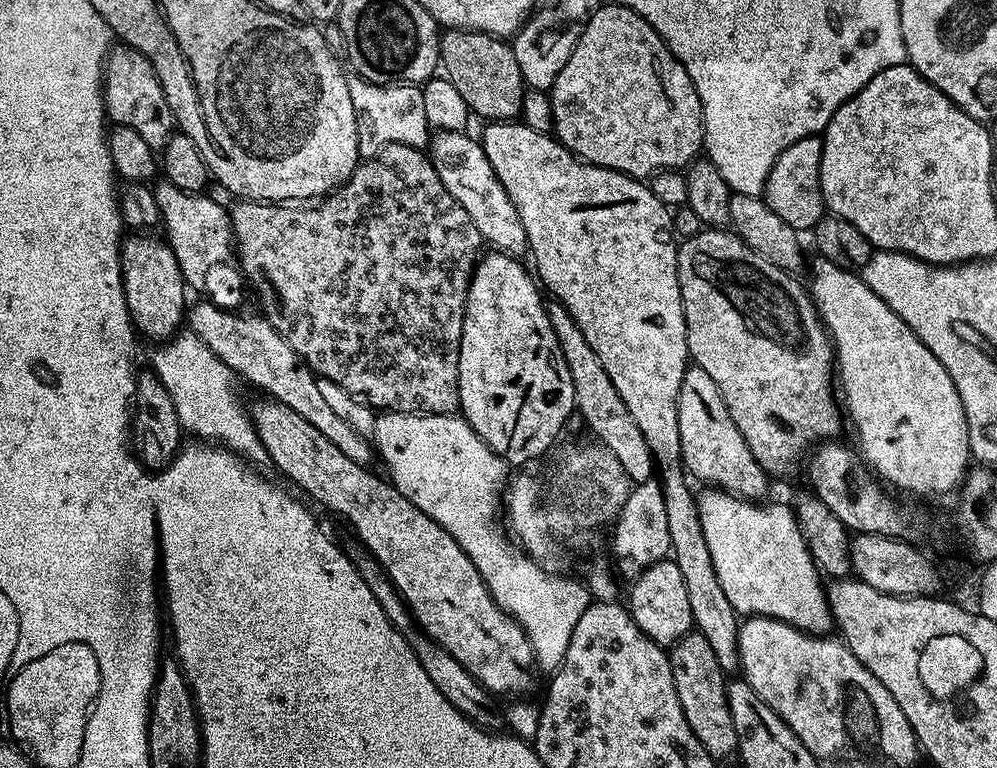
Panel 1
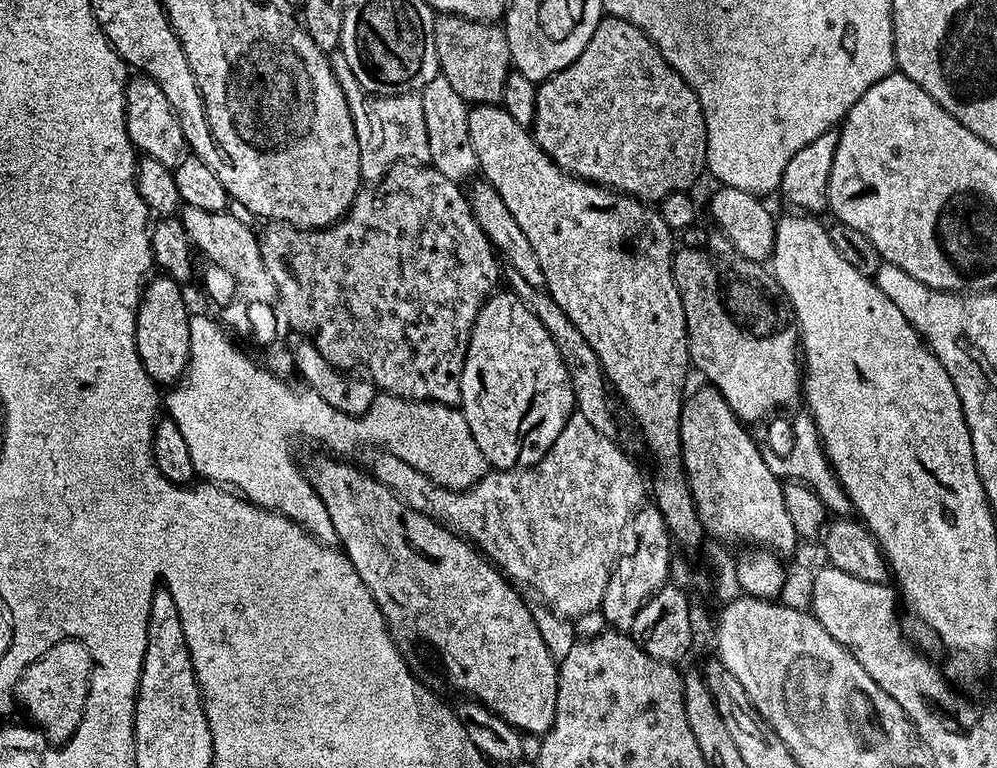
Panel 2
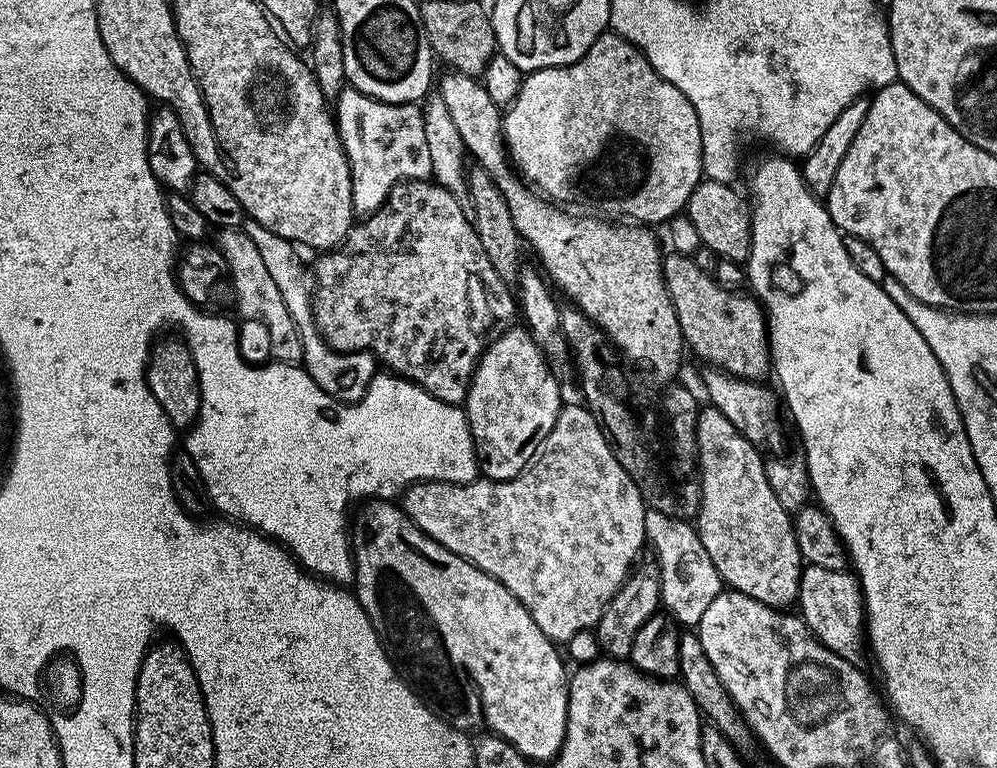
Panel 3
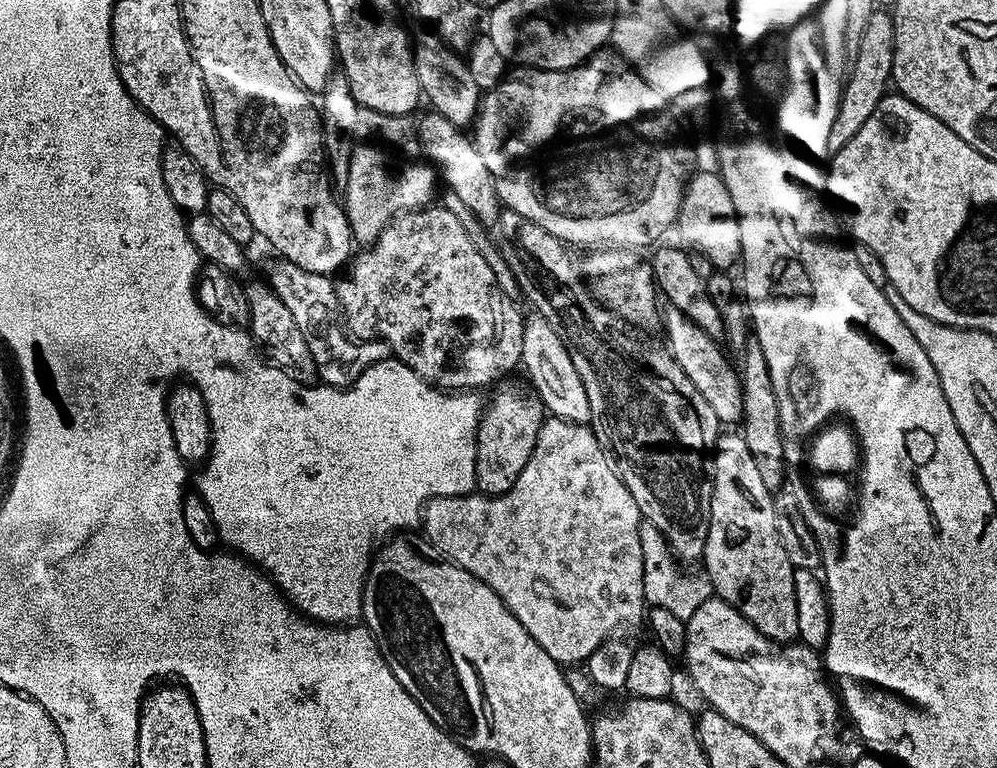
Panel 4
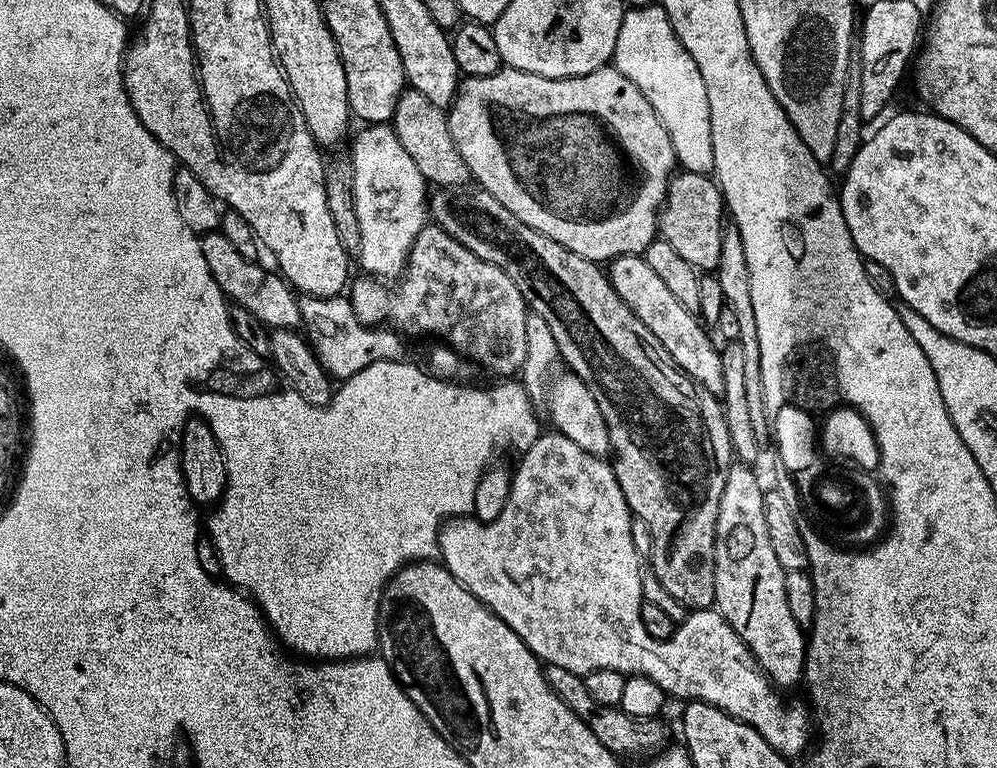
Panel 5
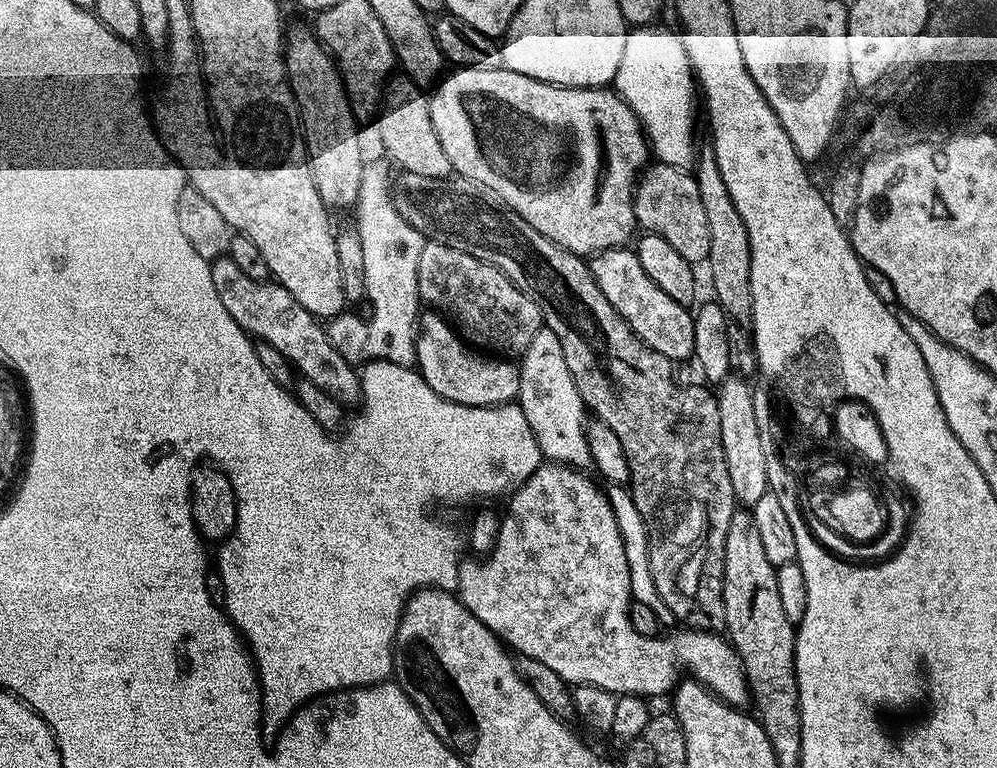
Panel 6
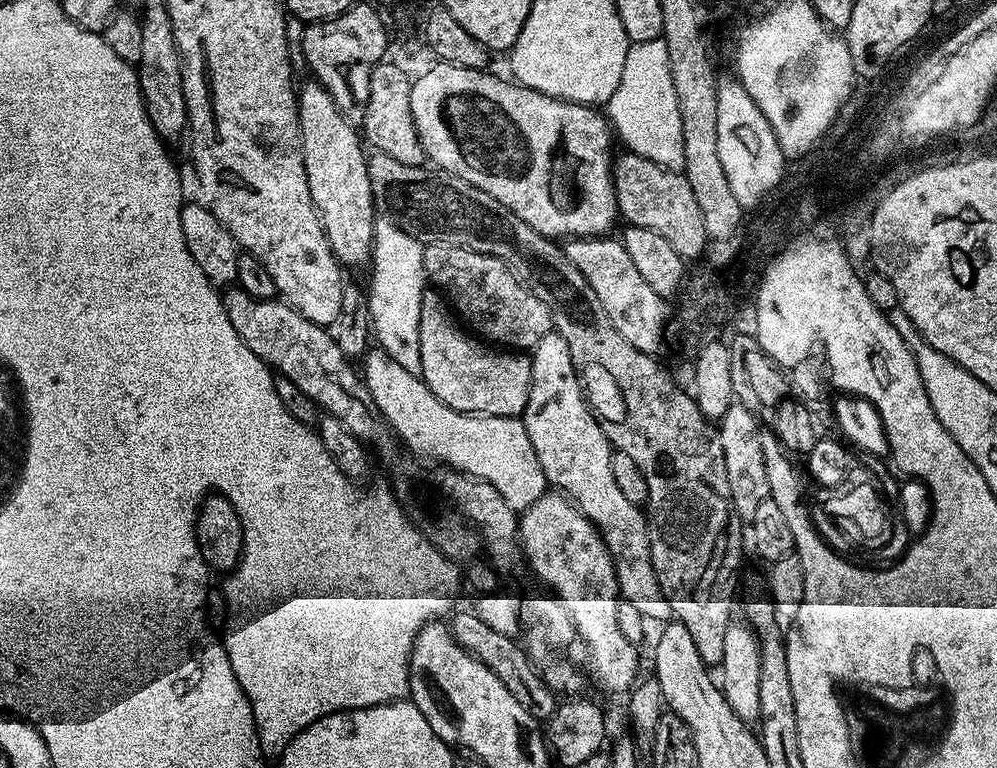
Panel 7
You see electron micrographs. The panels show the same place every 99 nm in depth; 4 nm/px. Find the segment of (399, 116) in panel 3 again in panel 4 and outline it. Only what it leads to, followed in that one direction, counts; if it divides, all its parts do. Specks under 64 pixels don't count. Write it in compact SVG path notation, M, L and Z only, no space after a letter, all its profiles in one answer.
M361 108L350 158L350 178L342 190L342 207L352 227L357 245L375 244L378 234L402 212L415 212L431 205L432 191L438 188L438 176L431 164L421 162L416 124L408 116L391 116Z

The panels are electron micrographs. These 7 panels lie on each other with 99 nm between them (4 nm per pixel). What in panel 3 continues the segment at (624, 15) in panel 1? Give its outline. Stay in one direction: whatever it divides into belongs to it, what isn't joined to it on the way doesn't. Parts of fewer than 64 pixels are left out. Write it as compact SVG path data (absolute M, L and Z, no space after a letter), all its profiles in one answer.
M611 30L603 32L590 46L590 50L586 50L586 54L582 58L578 58L578 62L567 64L561 68L543 68L537 72L527 73L524 81L520 83L520 89L514 102L503 113L502 123L504 142L508 146L511 163L519 169L523 179L537 193L543 194L549 201L560 206L585 204L588 207L585 209L604 218L623 218L625 221L635 222L640 226L667 225L673 216L679 216L687 209L690 194L694 194L694 190L699 186L704 176L702 132L698 126L698 116L690 98L686 98L686 94L682 94L682 90L678 90L678 86L674 86L669 80L663 80L654 70L654 66L650 66L650 62L632 45L630 40L622 38Z

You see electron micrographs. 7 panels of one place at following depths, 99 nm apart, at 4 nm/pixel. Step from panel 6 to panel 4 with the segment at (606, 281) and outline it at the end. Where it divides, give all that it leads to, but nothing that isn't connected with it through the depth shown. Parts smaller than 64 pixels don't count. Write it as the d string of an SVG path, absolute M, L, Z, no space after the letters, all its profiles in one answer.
M669 304L663 307L660 324L661 326L663 324L664 332L668 338L666 346L669 352L682 367L683 373L686 374L690 382L693 382L694 386L697 387L702 398L709 403L721 425L728 426L732 422L741 423L744 416L742 414L742 390L739 371L724 356L717 345L719 343L685 318L685 315L677 307Z

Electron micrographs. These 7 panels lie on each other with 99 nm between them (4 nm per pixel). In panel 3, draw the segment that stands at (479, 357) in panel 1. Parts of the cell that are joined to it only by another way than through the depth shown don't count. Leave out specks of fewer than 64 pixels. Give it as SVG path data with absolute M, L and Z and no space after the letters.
M523 326L508 328L496 341L494 340L485 347L476 369L472 371L466 415L472 431L472 443L475 446L479 473L487 480L509 481L510 478L524 472L524 469L531 464L533 455L546 438L546 434L554 430L554 422L562 407L561 381L552 373L544 351L534 342L527 328Z

